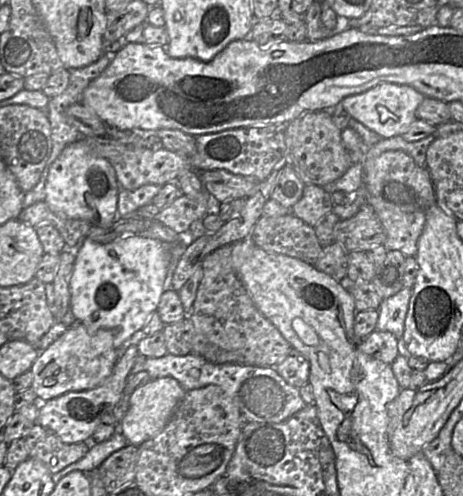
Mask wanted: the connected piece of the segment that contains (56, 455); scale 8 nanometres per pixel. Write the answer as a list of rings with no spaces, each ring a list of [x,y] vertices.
[[[36,423],[24,437],[29,457],[42,461],[51,474],[77,462],[88,452],[87,442],[64,443],[52,431]]]

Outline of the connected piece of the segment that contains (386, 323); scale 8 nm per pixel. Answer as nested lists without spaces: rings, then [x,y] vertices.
[[[403,287],[395,295],[382,300],[377,310],[378,320],[376,331],[390,332],[401,341],[411,291],[412,289]]]

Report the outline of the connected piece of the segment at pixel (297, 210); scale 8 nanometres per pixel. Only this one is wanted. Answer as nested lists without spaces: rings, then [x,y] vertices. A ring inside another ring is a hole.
[[[308,184],[305,185],[301,198],[291,208],[291,213],[314,227],[333,207],[331,193],[321,186]]]

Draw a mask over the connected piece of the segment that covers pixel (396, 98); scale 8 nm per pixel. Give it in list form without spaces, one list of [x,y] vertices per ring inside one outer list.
[[[381,82],[365,92],[346,96],[339,103],[351,118],[361,122],[381,137],[391,138],[407,132],[411,123],[417,119],[416,110],[425,97],[411,86]]]

